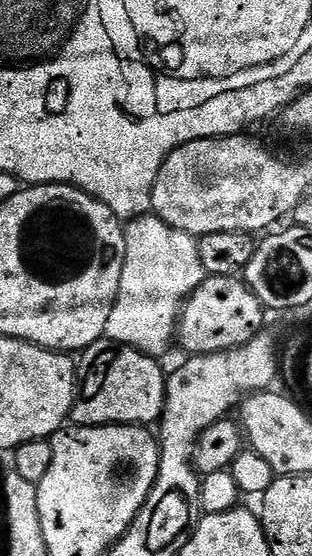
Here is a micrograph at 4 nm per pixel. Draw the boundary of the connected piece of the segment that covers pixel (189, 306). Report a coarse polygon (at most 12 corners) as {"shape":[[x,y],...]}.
{"shape":[[205,277],[184,303],[189,355],[232,350],[266,311],[239,277]]}

